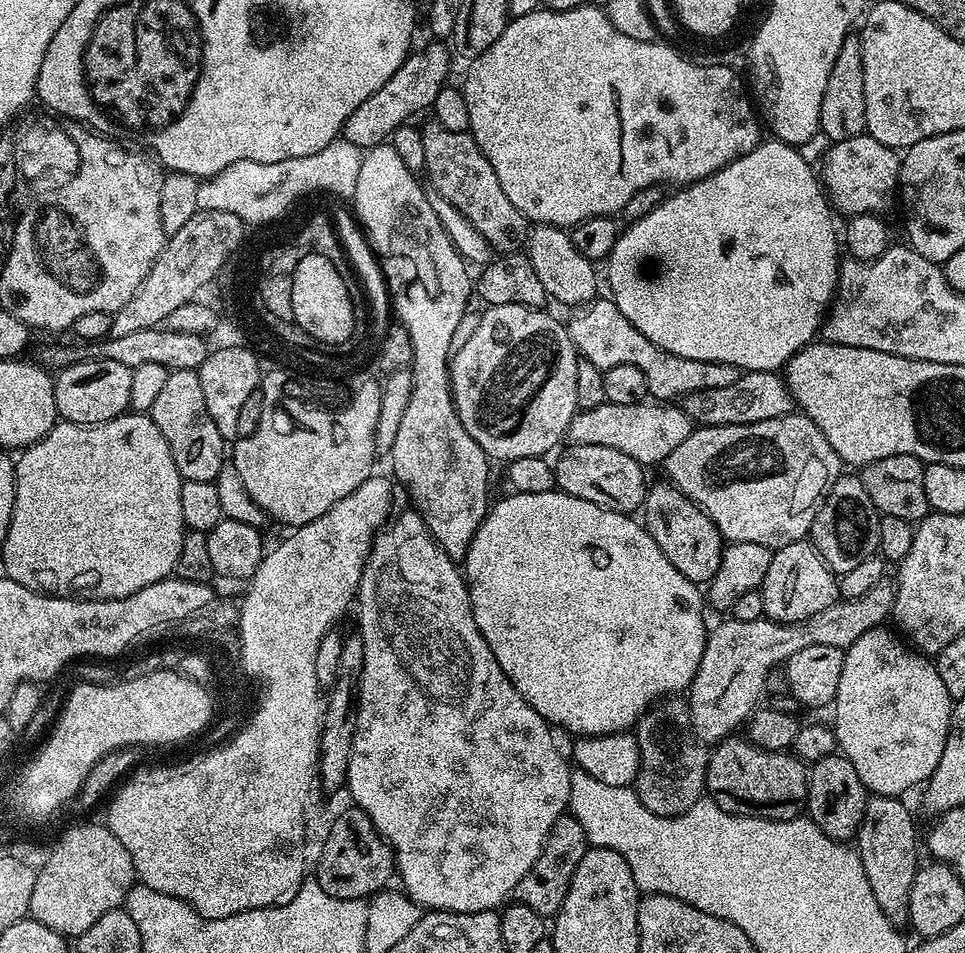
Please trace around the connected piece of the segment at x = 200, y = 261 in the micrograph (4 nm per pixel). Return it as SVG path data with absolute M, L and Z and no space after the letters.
M204 210L194 214L178 234L167 237L160 256L154 262L147 278L140 283L138 290L115 312L112 318L111 338L123 338L138 330L163 325L164 320L178 306L197 299L200 287L207 276L215 277L220 268L225 267L230 258L230 250L240 236L240 218L223 210Z

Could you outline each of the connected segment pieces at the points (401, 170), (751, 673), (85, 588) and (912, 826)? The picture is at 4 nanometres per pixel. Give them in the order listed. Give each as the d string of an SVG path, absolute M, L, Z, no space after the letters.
M377 146L363 153L363 173L360 175L360 187L356 191L354 215L360 228L366 233L368 243L379 260L380 268L387 280L387 293L390 308L395 319L403 325L410 336L413 346L413 358L410 365L412 373L412 393L406 405L406 415L394 438L390 453L392 459L391 475L404 483L406 491L412 495L415 511L426 522L436 545L452 560L460 562L468 555L470 542L479 530L490 507L488 500L488 464L490 457L466 434L466 426L456 413L456 403L452 401L452 382L450 379L450 353L453 351L452 339L464 320L464 311L468 308L468 299L474 296L474 280L468 277L469 265L457 252L443 229L442 222L426 200L425 185L398 158L398 150L391 146Z
M885 578L870 590L870 594L853 600L837 599L835 604L826 606L826 610L820 610L802 624L779 624L767 618L754 622L725 619L725 624L707 633L698 670L686 692L692 733L705 746L715 746L733 735L739 729L736 727L739 724L741 727L756 711L761 703L760 695L766 692L766 678L777 666L798 654L798 650L806 650L806 646L821 644L847 650L862 638L862 634L881 627L884 619L887 621L891 617L895 597L895 583Z
M125 414L101 424L57 422L37 444L31 444L29 448L23 449L19 456L14 464L16 469L14 510L10 518L6 542L2 545L3 575L7 579L26 586L32 592L43 592L49 596L71 597L73 594L91 594L102 600L117 600L126 598L154 582L167 580L175 573L178 554L182 550L182 538L186 531L182 518L182 490L180 489L182 477L170 454L170 446L166 446L166 438L162 438L162 430L158 430L151 415Z
M873 795L864 811L860 830L854 837L862 870L866 870L866 882L870 882L870 890L874 890L874 898L878 898L878 906L882 906L882 912L897 926L908 924L910 886L914 886L918 867L916 824L912 821L911 810L904 802L895 796Z

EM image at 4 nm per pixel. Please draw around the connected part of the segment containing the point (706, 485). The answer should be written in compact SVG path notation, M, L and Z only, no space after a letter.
M789 414L770 418L766 422L754 422L753 424L714 426L713 428L697 427L688 435L686 442L682 442L682 446L678 446L678 450L674 450L674 454L668 456L662 468L663 471L668 471L667 479L676 485L679 492L689 496L699 508L703 508L704 513L714 522L714 526L718 526L718 530L725 541L734 544L738 542L758 542L758 546L766 546L775 550L795 540L803 540L811 533L816 512L822 507L824 499L828 497L829 490L842 474L842 461L830 446L830 442L826 442L822 430L818 430L818 426L814 426L814 422L810 422L807 416L803 414Z

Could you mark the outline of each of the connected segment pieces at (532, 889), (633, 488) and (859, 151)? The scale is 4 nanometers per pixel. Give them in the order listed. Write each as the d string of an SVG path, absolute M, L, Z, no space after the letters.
M571 814L561 816L552 827L552 833L548 835L538 862L534 862L526 878L518 882L514 893L515 899L521 904L530 906L530 910L534 910L542 917L555 917L556 913L564 907L568 887L574 878L574 870L578 870L578 862L582 862L589 847L588 839L580 823Z
M573 444L565 449L554 460L556 488L559 491L615 512L636 514L643 509L644 496L649 490L649 485L644 484L645 465L630 458L630 454L622 454L622 450L613 450L610 446Z
M862 135L845 140L835 141L832 149L824 156L824 172L822 171L822 184L826 195L837 213L845 212L845 217L861 216L867 212L873 214L887 214L892 203L898 200L898 177L900 174L901 153L895 148L884 146L873 136Z

